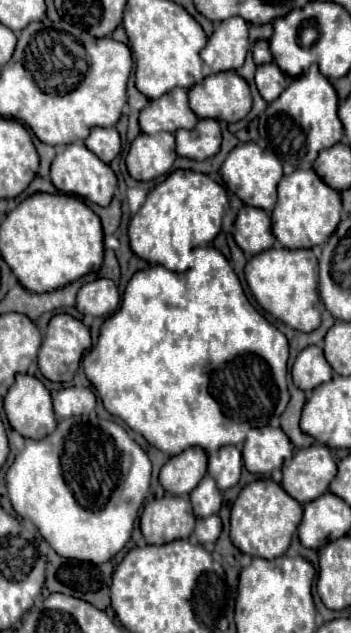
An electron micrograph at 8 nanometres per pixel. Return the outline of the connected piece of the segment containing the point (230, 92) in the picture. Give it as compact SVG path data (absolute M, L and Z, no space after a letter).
M232 70L206 76L188 90L188 98L190 108L198 118L222 122L242 120L252 106L248 82Z

